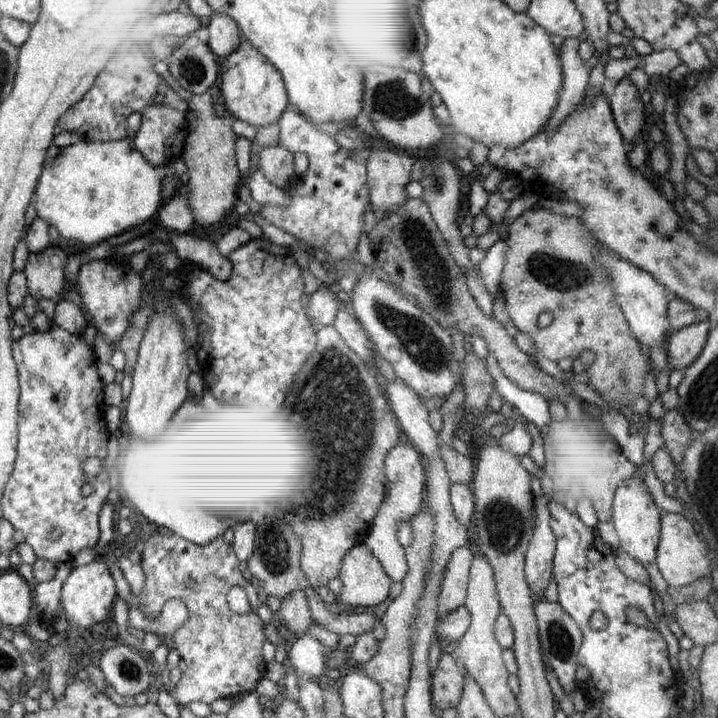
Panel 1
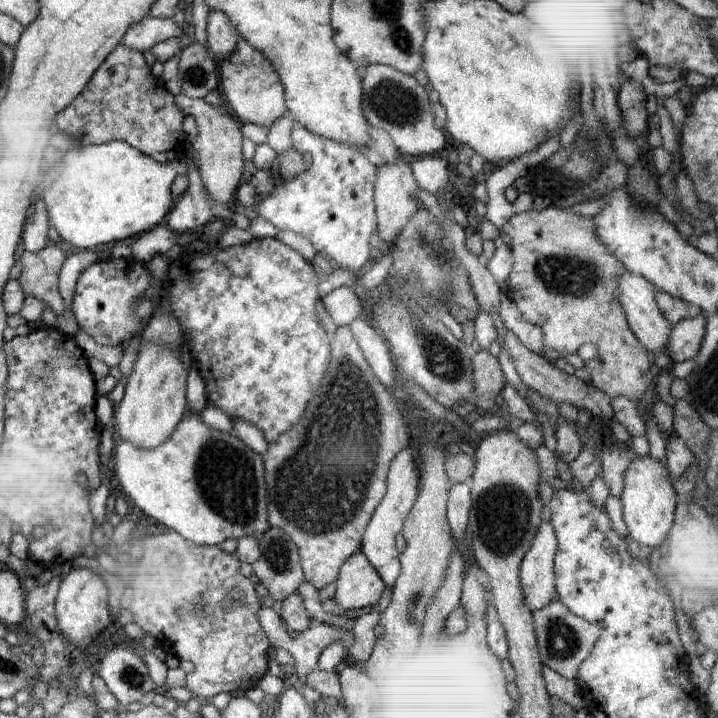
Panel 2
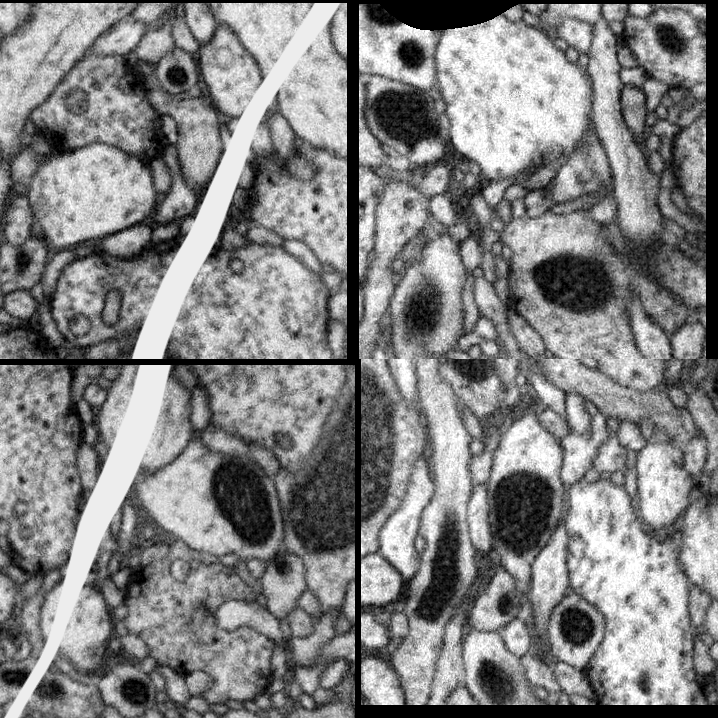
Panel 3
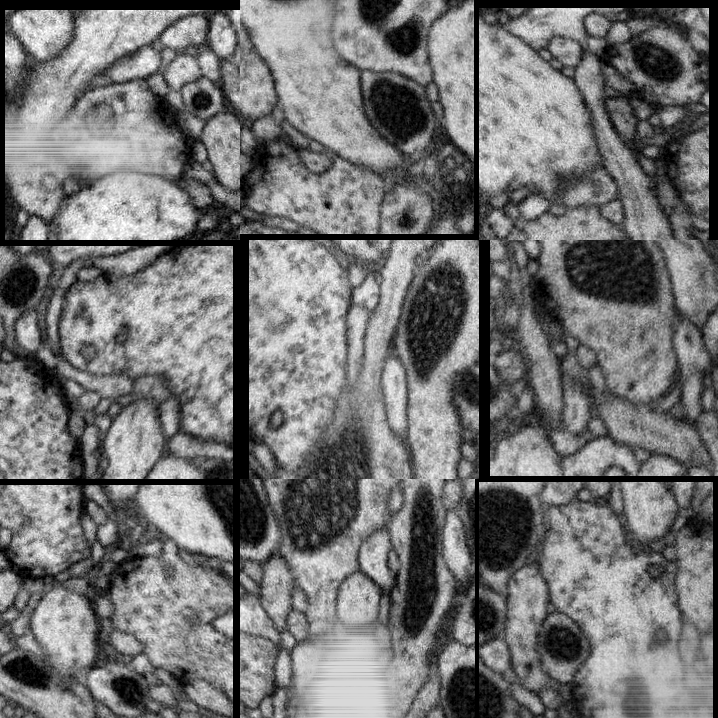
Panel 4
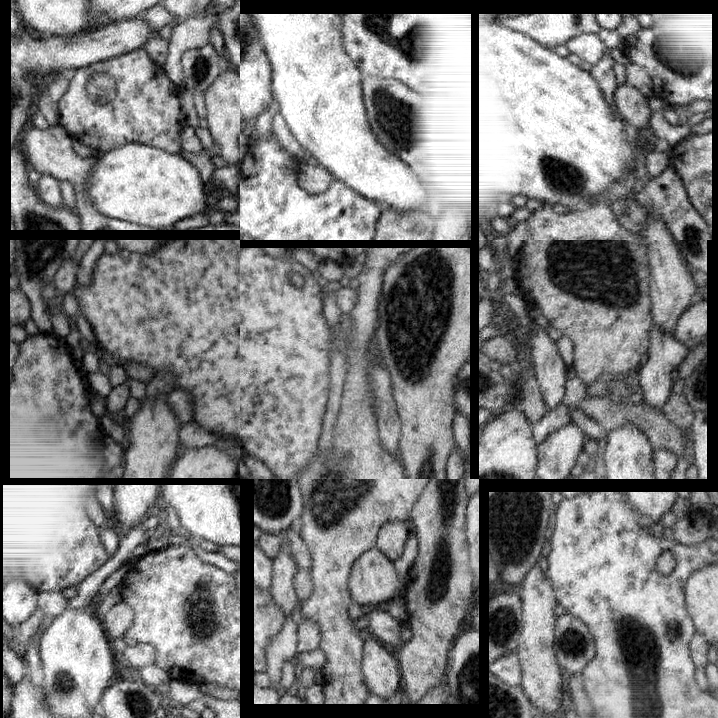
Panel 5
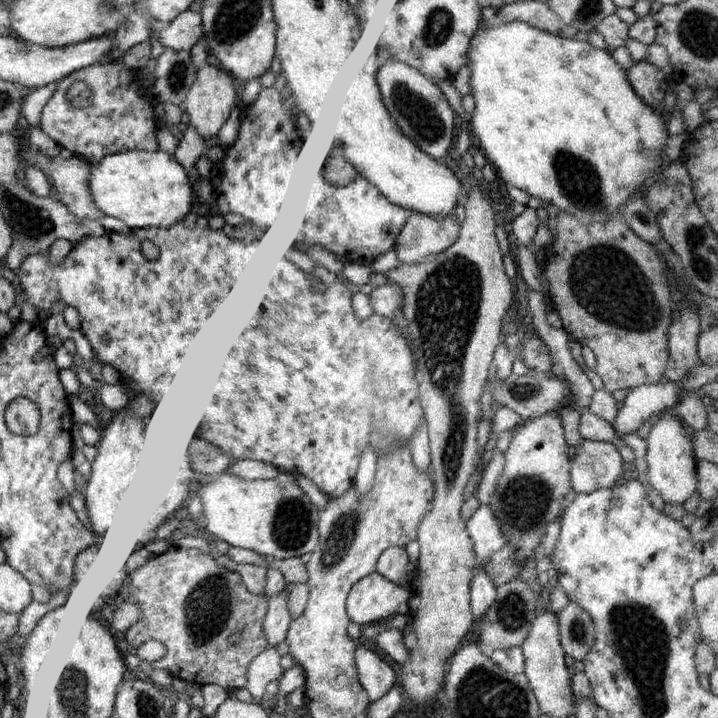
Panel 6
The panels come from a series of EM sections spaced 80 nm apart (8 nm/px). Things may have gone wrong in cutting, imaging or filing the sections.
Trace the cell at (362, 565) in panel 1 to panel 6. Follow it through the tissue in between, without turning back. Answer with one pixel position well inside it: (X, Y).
(370, 599)

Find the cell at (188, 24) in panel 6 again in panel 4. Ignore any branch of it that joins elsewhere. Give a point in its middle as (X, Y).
(185, 70)

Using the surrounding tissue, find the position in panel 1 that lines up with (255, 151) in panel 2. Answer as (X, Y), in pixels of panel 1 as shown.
(251, 146)

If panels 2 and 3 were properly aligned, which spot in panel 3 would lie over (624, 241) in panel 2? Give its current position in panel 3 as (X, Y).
(619, 248)

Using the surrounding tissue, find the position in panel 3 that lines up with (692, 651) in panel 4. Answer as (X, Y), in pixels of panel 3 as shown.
(701, 628)

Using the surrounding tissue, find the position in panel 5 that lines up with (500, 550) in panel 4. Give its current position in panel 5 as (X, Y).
(514, 552)

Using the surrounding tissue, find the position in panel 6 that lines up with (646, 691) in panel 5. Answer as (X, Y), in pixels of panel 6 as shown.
(649, 690)

